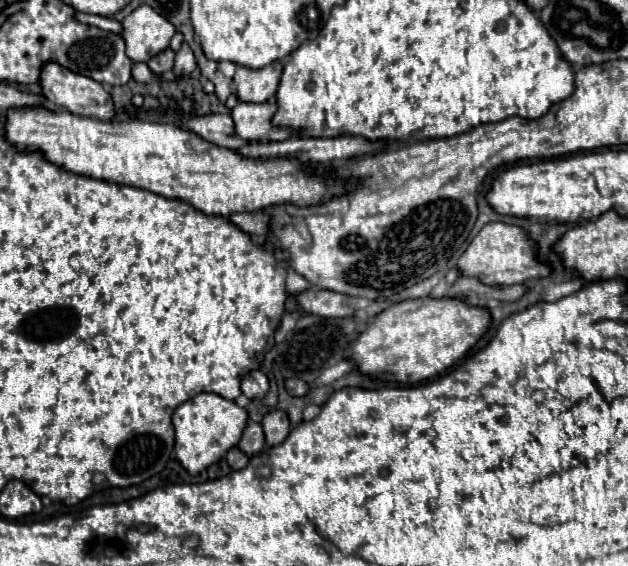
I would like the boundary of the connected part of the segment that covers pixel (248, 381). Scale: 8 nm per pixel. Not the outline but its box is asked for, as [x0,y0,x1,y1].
[242,371,268,399]

